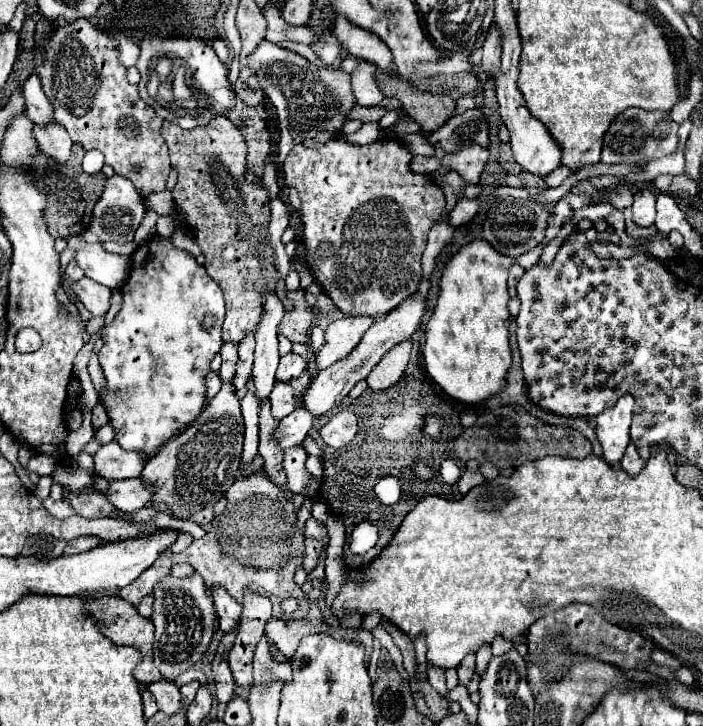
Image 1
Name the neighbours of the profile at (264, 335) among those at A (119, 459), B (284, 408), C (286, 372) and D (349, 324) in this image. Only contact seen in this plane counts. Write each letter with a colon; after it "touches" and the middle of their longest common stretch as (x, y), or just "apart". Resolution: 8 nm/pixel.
A: apart
B: touches (271, 390)
C: touches (277, 368)
D: apart

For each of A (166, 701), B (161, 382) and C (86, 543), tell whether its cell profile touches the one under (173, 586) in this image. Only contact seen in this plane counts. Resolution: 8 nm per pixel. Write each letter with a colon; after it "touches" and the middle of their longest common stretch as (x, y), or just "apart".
A: touches (167, 680)
B: apart
C: apart

